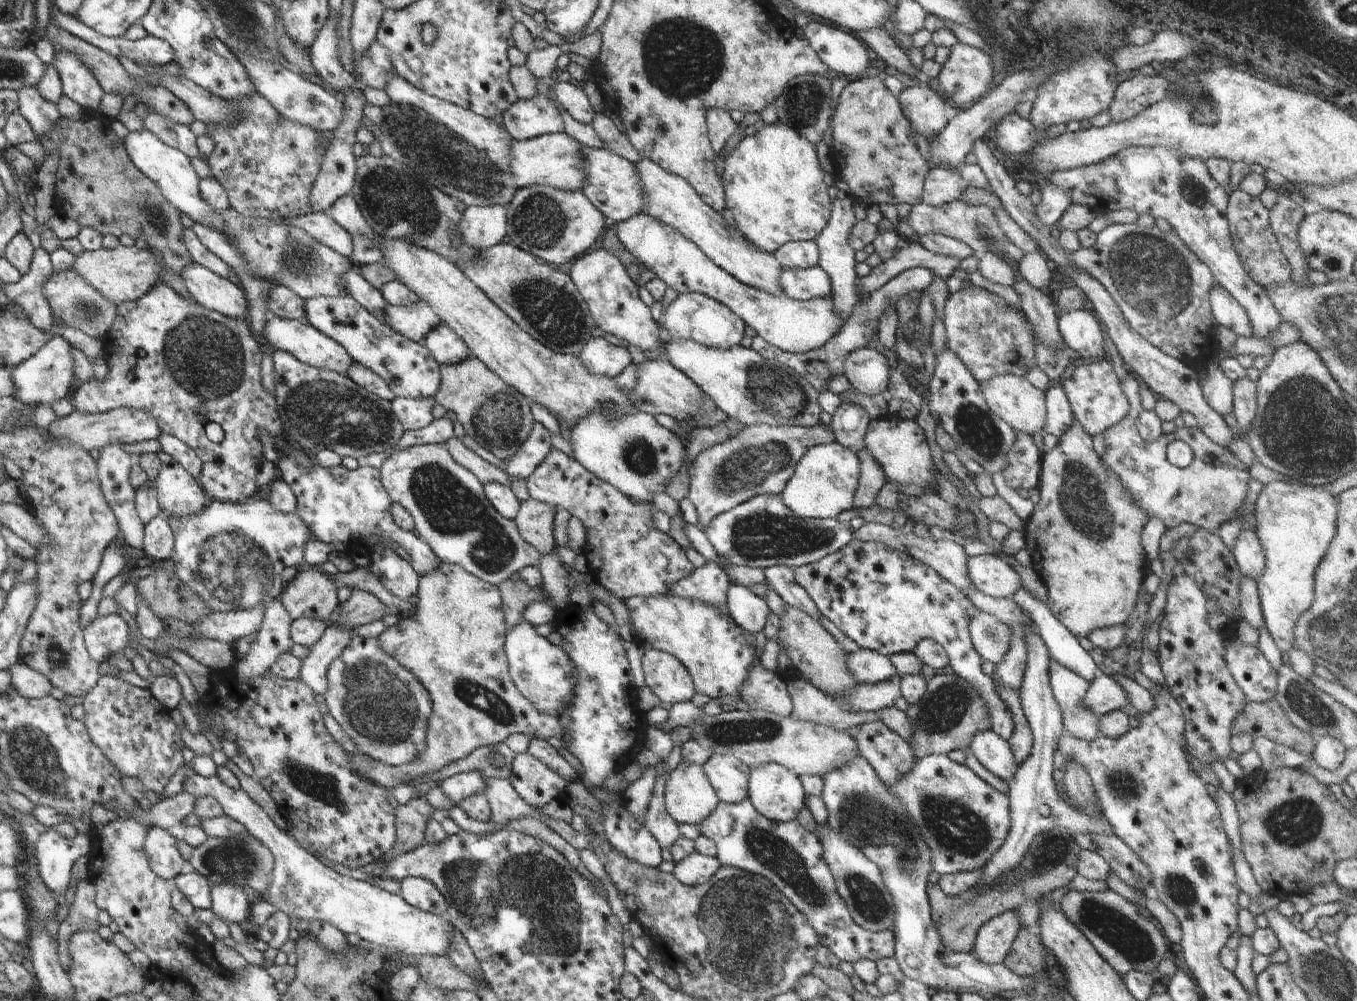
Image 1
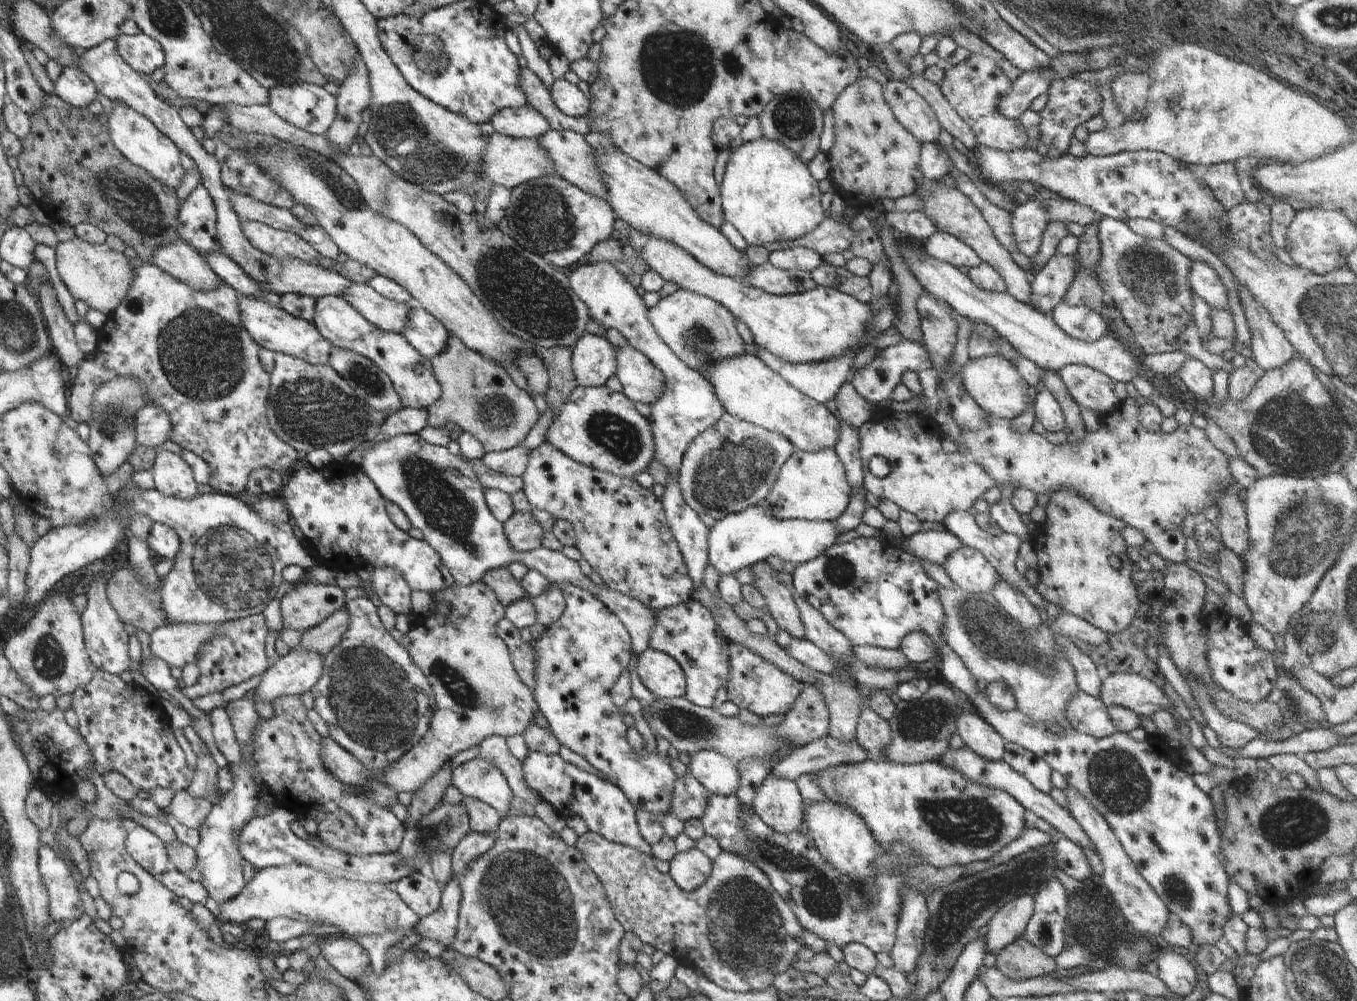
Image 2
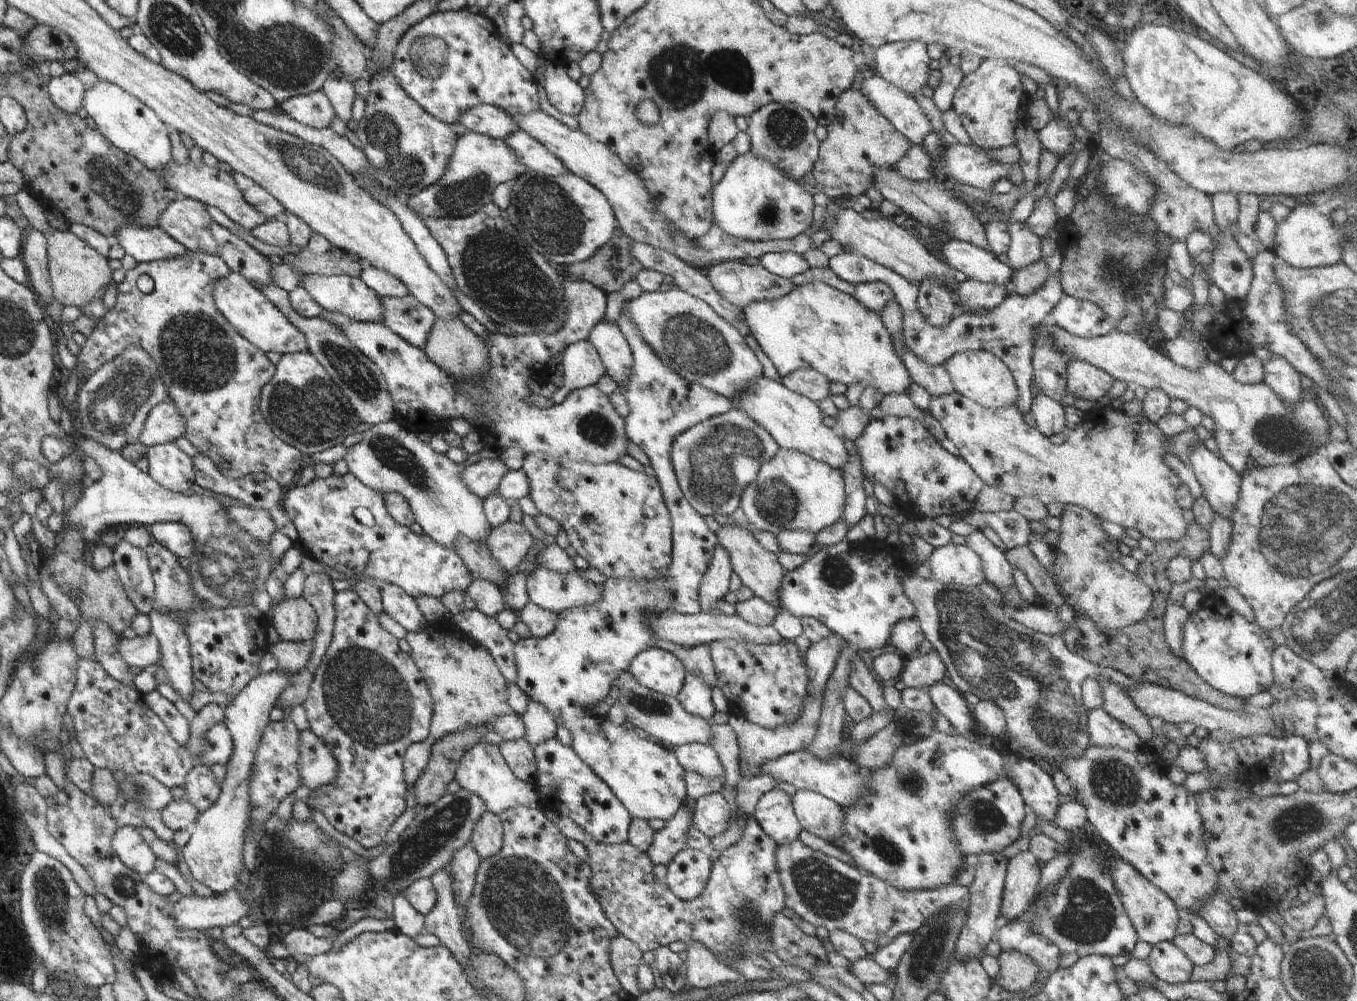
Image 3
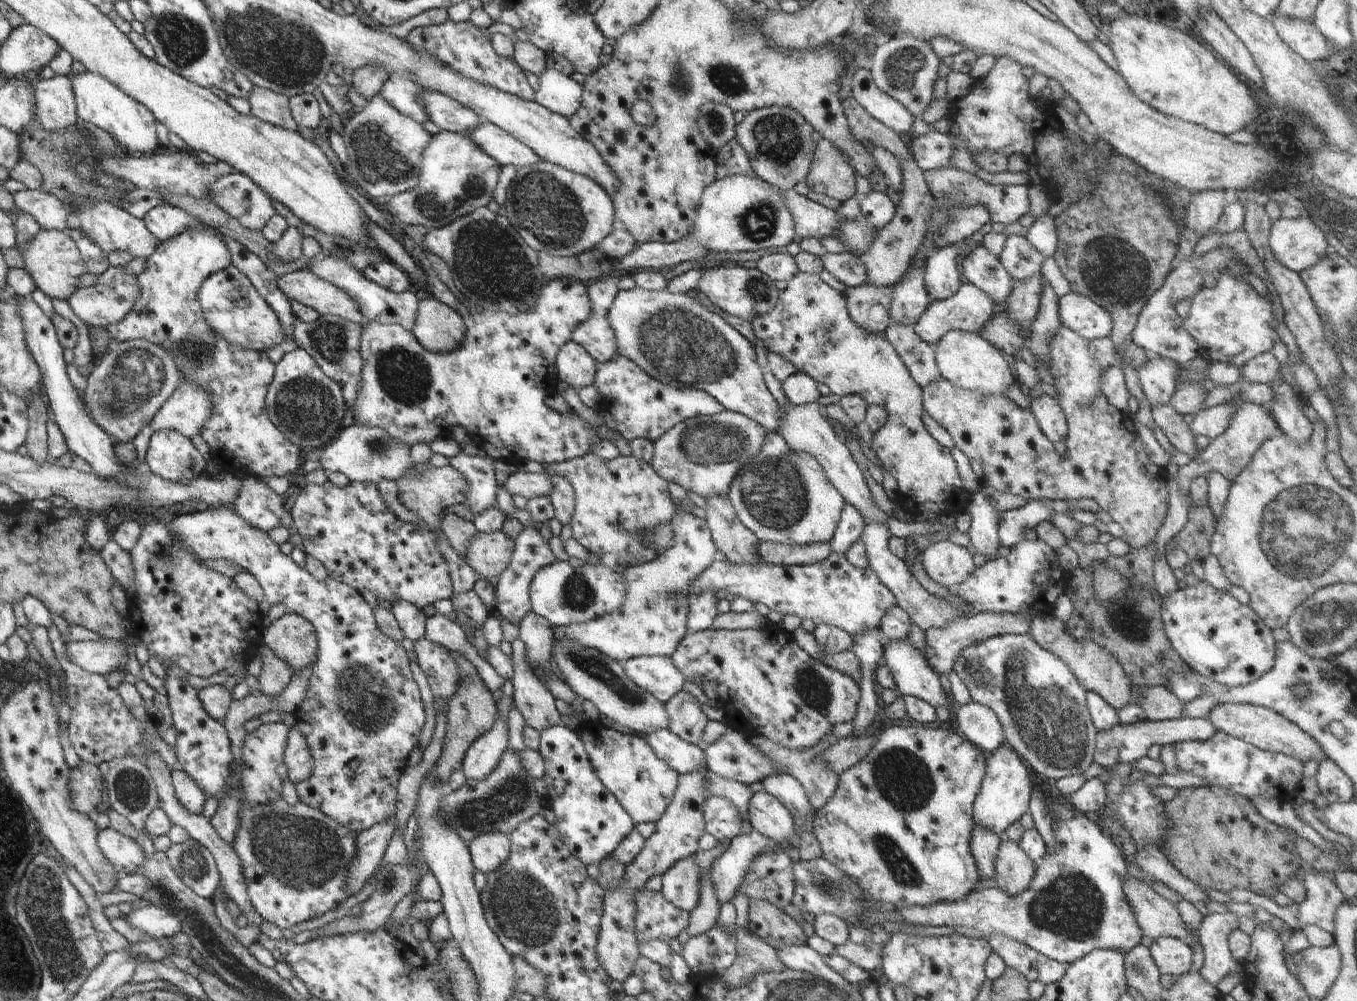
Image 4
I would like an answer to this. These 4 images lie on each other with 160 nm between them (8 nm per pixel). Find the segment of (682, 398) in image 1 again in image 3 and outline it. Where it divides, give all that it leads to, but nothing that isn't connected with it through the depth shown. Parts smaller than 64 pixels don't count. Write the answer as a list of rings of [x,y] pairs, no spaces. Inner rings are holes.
[[[600,321],[590,331],[588,340],[598,351],[608,376],[619,385],[628,383],[634,359],[627,336],[617,323]]]

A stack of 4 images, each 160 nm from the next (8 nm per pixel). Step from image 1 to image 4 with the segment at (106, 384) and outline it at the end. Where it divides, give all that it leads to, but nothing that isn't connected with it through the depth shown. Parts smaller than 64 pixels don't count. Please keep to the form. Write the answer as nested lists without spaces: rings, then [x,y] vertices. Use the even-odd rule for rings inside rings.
[[[207,226],[206,231],[189,229],[174,238],[161,241],[154,254],[145,260],[144,270],[135,276],[139,299],[120,322],[104,328],[116,343],[144,339],[161,346],[172,355],[184,380],[209,392],[213,409],[199,434],[200,438],[210,446],[212,460],[222,462],[222,471],[236,475],[284,476],[286,478],[294,474],[303,463],[300,460],[300,447],[291,443],[274,426],[274,423],[270,422],[267,413],[265,396],[274,378],[275,363],[264,351],[242,348],[228,342],[222,335],[216,334],[206,322],[199,303],[198,291],[202,282],[211,274],[220,272],[230,265],[232,265],[230,251],[214,228]]]

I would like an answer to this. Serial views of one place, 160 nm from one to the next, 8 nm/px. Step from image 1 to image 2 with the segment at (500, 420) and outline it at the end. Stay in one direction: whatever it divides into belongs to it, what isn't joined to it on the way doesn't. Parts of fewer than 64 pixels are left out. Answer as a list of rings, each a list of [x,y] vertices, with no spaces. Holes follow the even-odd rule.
[[[448,334],[446,350],[430,358],[430,362],[434,377],[440,384],[442,396],[427,409],[427,427],[444,428],[447,422],[452,422],[462,428],[462,433],[472,434],[484,446],[485,452],[499,452],[518,447],[538,422],[541,415],[533,398],[516,386],[500,364],[470,350],[456,334]]]

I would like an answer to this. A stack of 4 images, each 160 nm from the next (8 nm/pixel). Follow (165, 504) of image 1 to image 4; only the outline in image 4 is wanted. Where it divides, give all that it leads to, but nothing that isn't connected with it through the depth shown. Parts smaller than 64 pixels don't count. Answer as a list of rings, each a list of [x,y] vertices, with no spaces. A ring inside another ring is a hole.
[[[178,431],[152,433],[145,459],[152,474],[173,483],[187,483],[200,476],[207,463],[190,439]]]

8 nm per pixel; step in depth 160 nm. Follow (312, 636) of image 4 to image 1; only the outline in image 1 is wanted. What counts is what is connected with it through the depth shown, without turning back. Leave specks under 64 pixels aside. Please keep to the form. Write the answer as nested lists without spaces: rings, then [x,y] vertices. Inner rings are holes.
[[[308,568],[298,572],[290,582],[284,583],[278,600],[284,605],[292,620],[299,618],[331,620],[336,613],[336,605],[340,602],[336,589],[333,578],[328,574],[316,568]]]

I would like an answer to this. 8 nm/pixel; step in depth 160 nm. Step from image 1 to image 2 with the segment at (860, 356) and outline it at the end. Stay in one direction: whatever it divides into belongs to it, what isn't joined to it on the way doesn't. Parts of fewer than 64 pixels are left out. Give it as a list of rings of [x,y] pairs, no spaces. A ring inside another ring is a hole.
[[[904,340],[896,346],[890,346],[882,351],[864,368],[858,368],[850,377],[850,384],[856,392],[862,396],[870,405],[883,406],[891,399],[894,388],[901,383],[901,377],[906,370],[920,373],[922,370],[931,368],[930,352],[925,345],[918,341]]]

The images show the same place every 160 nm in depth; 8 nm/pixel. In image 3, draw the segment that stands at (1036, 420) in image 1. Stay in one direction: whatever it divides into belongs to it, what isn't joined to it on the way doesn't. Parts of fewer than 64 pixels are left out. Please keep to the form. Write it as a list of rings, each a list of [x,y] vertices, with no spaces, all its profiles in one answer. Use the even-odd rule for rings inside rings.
[[[966,351],[953,354],[942,365],[948,371],[955,392],[963,394],[987,409],[1016,406],[1018,387],[1010,369],[994,354],[986,351]]]

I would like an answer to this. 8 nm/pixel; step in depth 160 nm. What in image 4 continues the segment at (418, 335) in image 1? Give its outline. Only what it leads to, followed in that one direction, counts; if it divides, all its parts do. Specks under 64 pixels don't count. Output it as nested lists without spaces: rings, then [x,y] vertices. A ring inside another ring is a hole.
[[[310,270],[294,271],[281,277],[276,277],[280,290],[292,299],[316,310],[322,315],[338,315],[344,320],[365,324],[368,320],[361,313],[358,303],[345,291],[340,290],[334,283],[328,282]]]

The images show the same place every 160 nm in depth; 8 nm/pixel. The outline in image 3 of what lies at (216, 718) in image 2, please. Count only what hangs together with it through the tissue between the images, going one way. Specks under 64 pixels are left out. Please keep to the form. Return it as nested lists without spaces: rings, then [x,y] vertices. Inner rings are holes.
[[[225,722],[214,724],[205,737],[203,756],[196,763],[207,767],[226,764],[233,753],[233,740]]]

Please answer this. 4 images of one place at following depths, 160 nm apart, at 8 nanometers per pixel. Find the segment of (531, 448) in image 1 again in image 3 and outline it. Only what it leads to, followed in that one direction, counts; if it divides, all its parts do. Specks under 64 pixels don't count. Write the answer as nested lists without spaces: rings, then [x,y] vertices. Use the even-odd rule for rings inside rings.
[[[500,457],[482,459],[468,467],[466,471],[461,473],[461,477],[467,487],[484,500],[498,490],[499,482],[509,470]]]

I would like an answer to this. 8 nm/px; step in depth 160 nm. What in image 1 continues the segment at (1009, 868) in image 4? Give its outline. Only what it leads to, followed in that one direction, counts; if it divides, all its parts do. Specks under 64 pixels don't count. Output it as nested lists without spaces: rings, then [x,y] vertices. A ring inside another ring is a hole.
[[[1014,911],[990,919],[977,932],[971,952],[986,964],[1002,963],[1020,927],[1022,926]]]

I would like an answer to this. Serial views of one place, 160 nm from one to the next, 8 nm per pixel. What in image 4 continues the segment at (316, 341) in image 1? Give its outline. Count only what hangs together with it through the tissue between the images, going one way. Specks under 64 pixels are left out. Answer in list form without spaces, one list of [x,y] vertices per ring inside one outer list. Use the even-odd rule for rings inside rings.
[[[234,265],[211,274],[202,282],[198,298],[210,328],[228,342],[255,351],[267,351],[287,340],[276,312],[254,288],[250,279]]]

